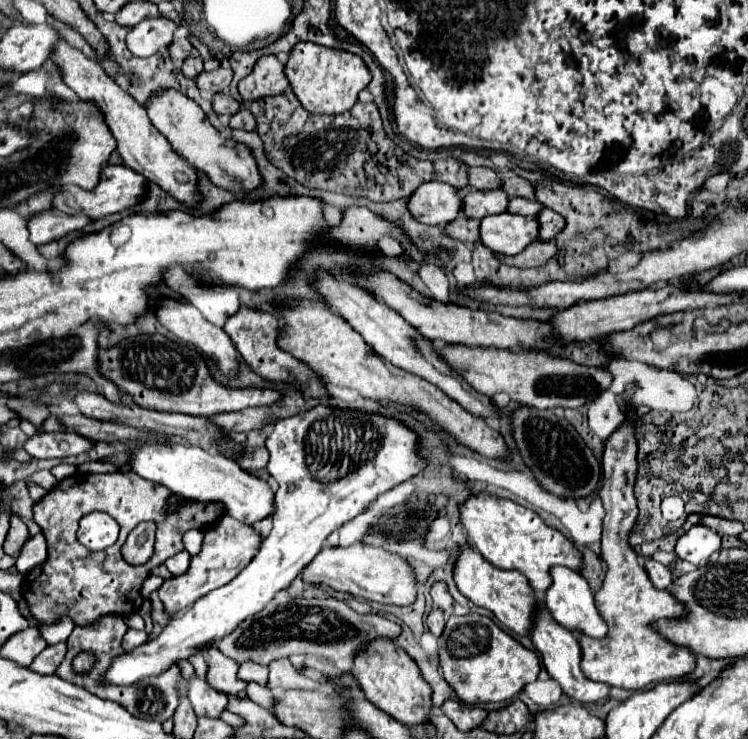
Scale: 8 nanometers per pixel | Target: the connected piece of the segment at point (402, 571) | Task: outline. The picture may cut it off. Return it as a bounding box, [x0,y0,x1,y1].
[301,542,415,606]

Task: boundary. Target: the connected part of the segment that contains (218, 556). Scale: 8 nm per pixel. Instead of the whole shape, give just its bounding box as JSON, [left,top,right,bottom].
[159,514,261,614]

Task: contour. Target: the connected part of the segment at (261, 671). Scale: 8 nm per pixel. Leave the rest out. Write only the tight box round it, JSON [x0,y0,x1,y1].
[237,662,269,686]

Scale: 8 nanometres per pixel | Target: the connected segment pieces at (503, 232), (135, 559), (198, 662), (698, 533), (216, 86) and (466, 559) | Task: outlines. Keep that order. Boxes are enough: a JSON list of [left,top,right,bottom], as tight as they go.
[[481,214,539,254],[121,522,157,564],[189,654,207,680],[675,524,721,566],[197,68,233,92],[453,546,539,634]]

